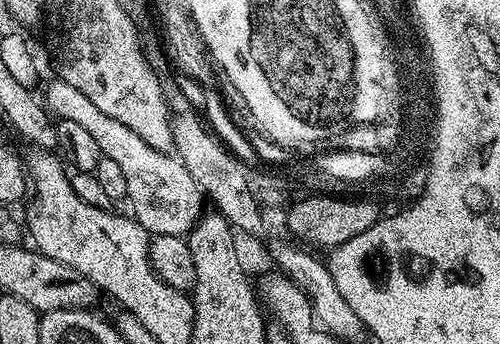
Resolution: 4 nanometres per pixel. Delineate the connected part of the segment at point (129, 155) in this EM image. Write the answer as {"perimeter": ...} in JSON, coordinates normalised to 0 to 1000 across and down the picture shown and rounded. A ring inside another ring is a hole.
{"perimeter":[[[104,227],[96,238],[90,302],[118,349],[156,355],[194,410],[208,453],[226,459],[226,471],[242,483],[250,503],[260,613],[302,686],[372,689],[400,648],[408,625],[410,573],[394,529],[386,529],[378,494],[370,494],[364,471],[344,445],[310,436],[298,413],[290,413],[290,401],[274,401],[258,366],[242,366],[234,343],[218,343],[218,331],[194,320],[194,308],[186,308],[186,297],[178,297],[162,262],[138,250],[138,238],[128,233]]]}

